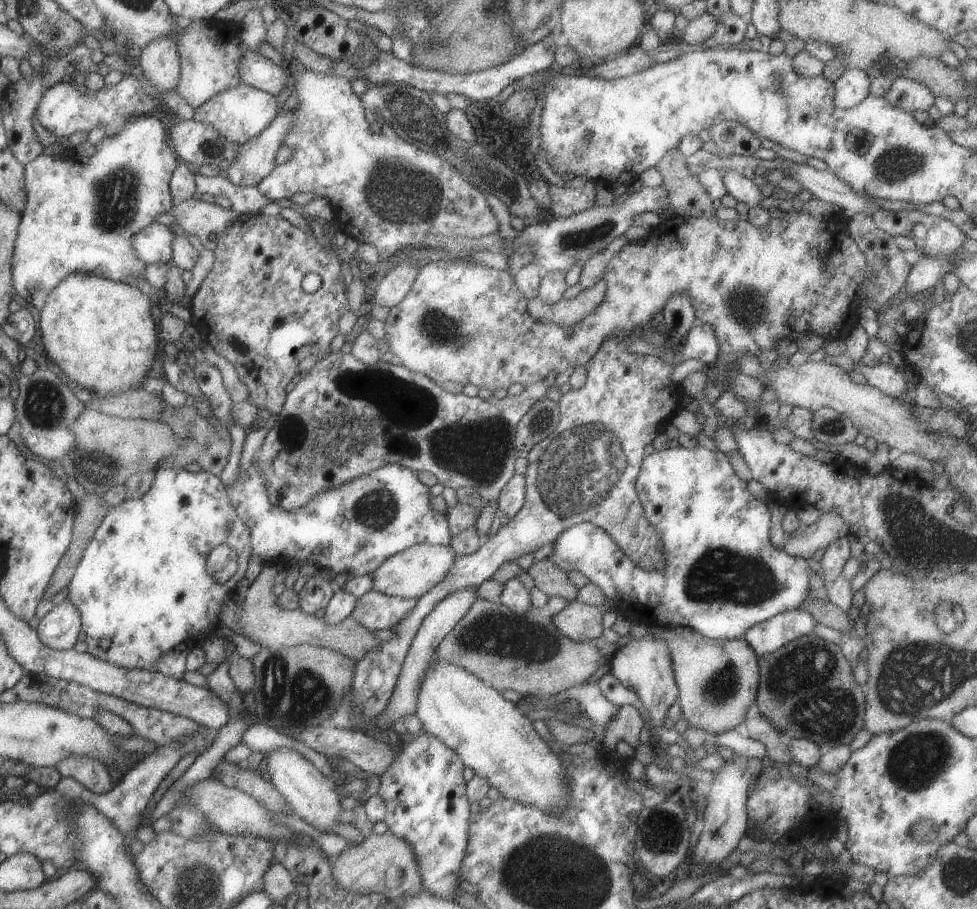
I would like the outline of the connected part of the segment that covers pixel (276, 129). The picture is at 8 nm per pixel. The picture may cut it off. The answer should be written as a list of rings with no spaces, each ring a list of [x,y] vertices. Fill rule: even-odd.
[[[293,112],[277,114],[275,120],[259,134],[257,138],[251,138],[251,142],[243,144],[239,148],[237,160],[229,164],[227,170],[223,170],[223,176],[233,186],[257,186],[277,164],[275,164],[275,152],[281,148],[281,140],[285,132],[289,130],[293,122]]]

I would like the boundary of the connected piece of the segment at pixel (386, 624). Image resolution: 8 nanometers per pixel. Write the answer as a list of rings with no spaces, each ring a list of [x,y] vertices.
[[[371,590],[363,598],[357,598],[351,616],[373,634],[375,630],[389,630],[393,624],[397,624],[397,620],[401,620],[415,602],[417,600],[389,598],[387,594]]]

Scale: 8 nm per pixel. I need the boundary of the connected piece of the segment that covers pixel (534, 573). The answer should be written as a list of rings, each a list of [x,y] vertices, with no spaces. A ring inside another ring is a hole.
[[[541,558],[533,560],[531,566],[527,568],[527,574],[531,576],[535,588],[543,592],[547,598],[561,596],[567,602],[575,602],[575,592],[577,588],[567,580],[567,574],[551,562],[551,558]]]

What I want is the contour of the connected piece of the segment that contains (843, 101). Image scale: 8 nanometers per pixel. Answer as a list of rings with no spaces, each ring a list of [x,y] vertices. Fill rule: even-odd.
[[[845,68],[845,72],[835,80],[835,108],[851,108],[859,104],[869,94],[871,78],[861,68]]]

